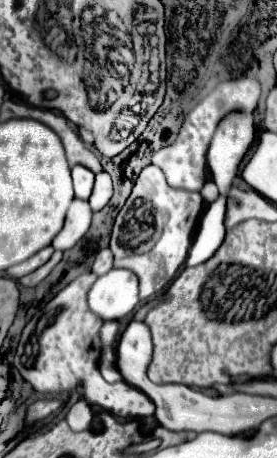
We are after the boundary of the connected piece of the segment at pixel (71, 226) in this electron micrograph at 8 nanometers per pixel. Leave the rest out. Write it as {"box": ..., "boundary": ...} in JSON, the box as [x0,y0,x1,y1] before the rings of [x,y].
{"box":[51,199,93,251],"boundary":[[[73,199],[71,207],[67,211],[67,217],[65,217],[65,225],[51,243],[53,249],[67,251],[67,249],[75,247],[75,243],[87,233],[89,225],[91,225],[91,215],[93,215],[93,211],[87,201]]]}

